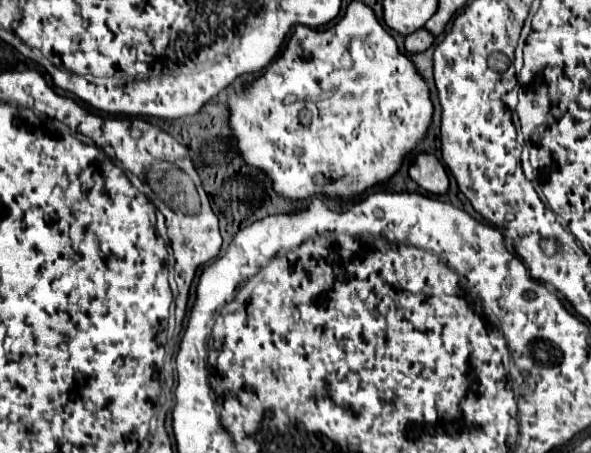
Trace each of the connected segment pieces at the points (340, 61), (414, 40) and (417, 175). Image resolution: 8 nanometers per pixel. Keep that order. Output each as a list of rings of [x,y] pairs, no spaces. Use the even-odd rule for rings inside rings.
[[[352,1],[346,9],[346,15],[336,25],[330,25],[324,31],[298,25],[294,29],[290,41],[288,41],[288,47],[284,49],[284,53],[250,87],[246,87],[242,93],[234,93],[228,99],[228,103],[230,103],[230,127],[234,131],[234,137],[238,139],[240,155],[244,157],[244,161],[248,165],[260,167],[262,171],[266,171],[272,177],[272,185],[276,187],[276,191],[280,191],[280,195],[292,197],[292,199],[306,199],[306,197],[312,197],[312,195],[326,195],[326,197],[346,201],[348,197],[360,195],[368,187],[390,179],[398,171],[398,167],[402,165],[404,155],[408,155],[426,137],[426,129],[428,129],[428,125],[432,121],[432,113],[434,113],[426,81],[418,75],[412,61],[398,51],[398,45],[396,45],[394,37],[376,19],[374,11],[368,5],[364,5],[362,1]]]
[[[422,27],[422,29],[418,29],[418,31],[414,31],[412,35],[406,37],[404,49],[408,53],[422,53],[422,51],[426,51],[432,45],[432,41],[434,41],[434,37]]]
[[[418,153],[410,167],[408,167],[408,175],[428,193],[436,193],[442,195],[448,191],[448,175],[444,165],[430,153]]]

